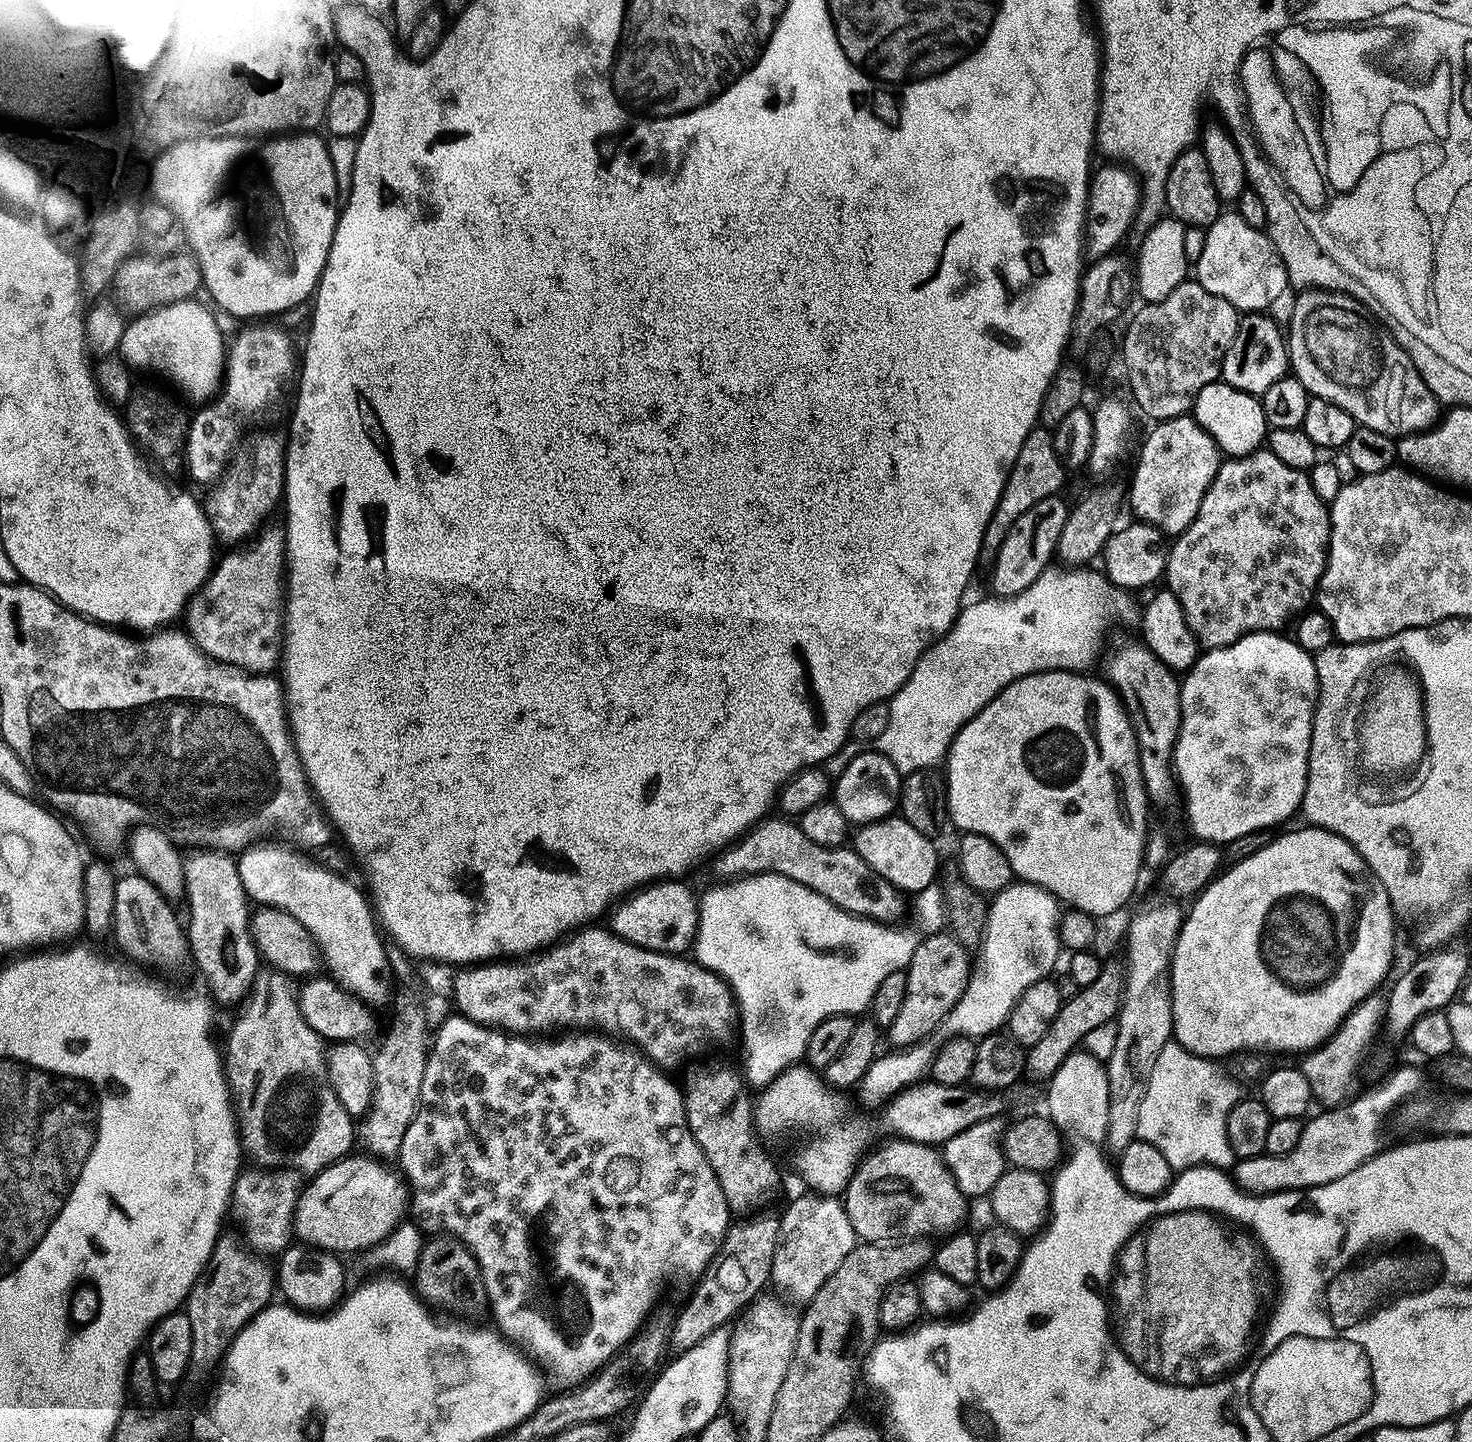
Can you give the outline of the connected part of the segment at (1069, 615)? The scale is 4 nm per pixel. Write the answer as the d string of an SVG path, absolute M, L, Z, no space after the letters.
M1088 566L1056 567L1045 568L1031 586L1013 596L965 603L951 630L935 640L922 658L918 658L910 678L906 678L901 688L890 697L890 722L874 741L875 747L894 762L898 771L907 774L943 765L962 726L977 716L1002 689L1023 676L1035 672L1088 670L1096 659L1096 663L1101 659L1105 647L1104 631L1112 620L1112 599L1118 596L1117 589L1103 571L1091 572L1093 569Z

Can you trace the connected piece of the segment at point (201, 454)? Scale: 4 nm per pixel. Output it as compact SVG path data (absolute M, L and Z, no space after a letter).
M252 328L233 340L231 337L226 348L222 387L214 403L201 407L188 426L182 460L186 468L188 464L189 478L196 484L215 485L233 459L240 435L287 394L297 376L298 348L292 345L291 338L282 329Z

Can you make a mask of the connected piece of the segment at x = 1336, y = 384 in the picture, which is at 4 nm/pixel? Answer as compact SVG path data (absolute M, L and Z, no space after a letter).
M1309 288L1301 291L1297 296L1300 297L1293 302L1292 313L1288 316L1288 328L1286 324L1288 362L1291 375L1296 376L1298 382L1302 382L1302 386L1306 386L1309 397L1325 400L1326 402L1334 402L1334 406L1342 406L1342 410L1346 410L1346 414L1350 414L1354 417L1359 427L1369 428L1370 430L1382 430L1382 434L1393 438L1411 436L1413 432L1422 432L1424 429L1432 427L1433 424L1441 419L1442 405L1440 401L1437 400L1436 395L1428 389L1426 382L1422 382L1422 378L1418 374L1414 362L1410 362L1406 350L1402 350L1398 346L1396 339L1384 329L1383 324L1381 324L1379 320L1362 311L1361 304L1357 302L1353 296L1346 296L1343 292L1329 292L1323 288Z

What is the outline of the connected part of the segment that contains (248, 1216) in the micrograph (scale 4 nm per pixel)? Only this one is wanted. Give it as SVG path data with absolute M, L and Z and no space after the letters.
M245 1167L236 1175L230 1205L231 1219L232 1216L236 1219L243 1239L253 1252L279 1254L288 1247L294 1236L292 1219L296 1213L298 1183L296 1184L294 1177L282 1172L283 1170L249 1167Z

